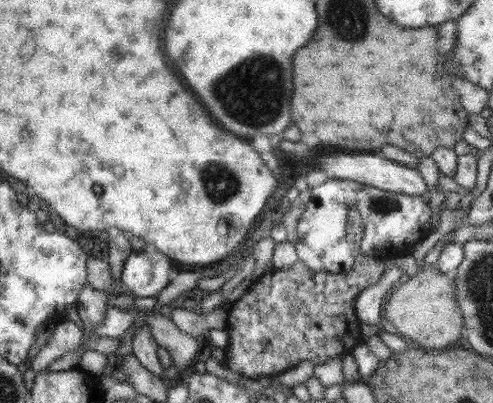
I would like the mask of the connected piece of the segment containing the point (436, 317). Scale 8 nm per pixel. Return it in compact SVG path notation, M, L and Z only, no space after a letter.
M433 264L424 265L415 276L402 279L401 286L389 293L383 306L384 318L412 346L425 350L444 350L448 344L461 338L465 330L454 292L452 275L441 275Z

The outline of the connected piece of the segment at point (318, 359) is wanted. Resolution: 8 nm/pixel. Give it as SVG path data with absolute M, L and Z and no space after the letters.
M359 254L348 273L315 273L306 268L304 262L299 259L287 270L265 271L259 280L251 284L245 294L229 305L225 324L229 335L229 347L221 366L243 378L257 380L259 377L271 377L288 372L303 360L312 362L315 366L335 356L343 357L349 354L356 345L364 343L359 330L360 322L353 308L354 300L361 290L379 282L386 270L385 265L379 257Z

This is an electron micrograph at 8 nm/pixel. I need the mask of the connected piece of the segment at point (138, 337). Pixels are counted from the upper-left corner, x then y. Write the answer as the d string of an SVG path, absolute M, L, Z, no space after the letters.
M140 326L131 336L131 355L151 374L161 378L163 366L156 356L157 346L153 340L148 326Z

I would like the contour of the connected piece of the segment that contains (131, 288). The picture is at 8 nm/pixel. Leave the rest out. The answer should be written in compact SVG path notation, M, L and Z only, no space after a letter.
M154 249L133 251L123 261L120 283L134 297L156 297L173 275L169 261Z

